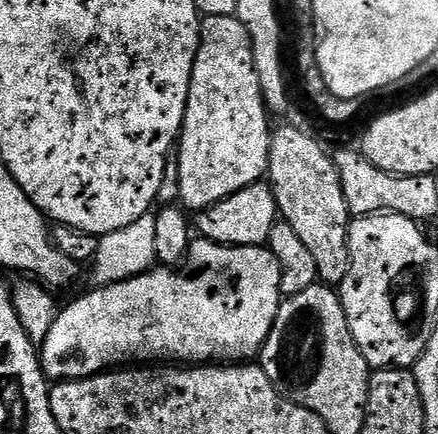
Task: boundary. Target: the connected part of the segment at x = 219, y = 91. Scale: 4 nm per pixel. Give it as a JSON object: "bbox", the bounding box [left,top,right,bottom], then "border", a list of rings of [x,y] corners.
{"bbox":[177,16,273,212],"border":[[[234,16],[204,17],[199,28],[199,51],[195,57],[193,72],[191,73],[191,87],[189,88],[187,107],[185,108],[185,116],[183,117],[183,128],[177,139],[177,154],[179,150],[180,198],[178,201],[182,203],[188,211],[206,212],[210,210],[211,207],[217,205],[221,200],[225,200],[229,196],[233,196],[237,192],[249,188],[254,182],[260,181],[260,179],[268,173],[271,165],[271,136],[273,133],[273,126],[270,126],[267,120],[269,121],[269,113],[267,106],[263,103],[263,89],[257,80],[257,68],[253,64],[253,48],[249,40],[249,32],[245,32],[245,24],[241,24],[239,19]]]}

